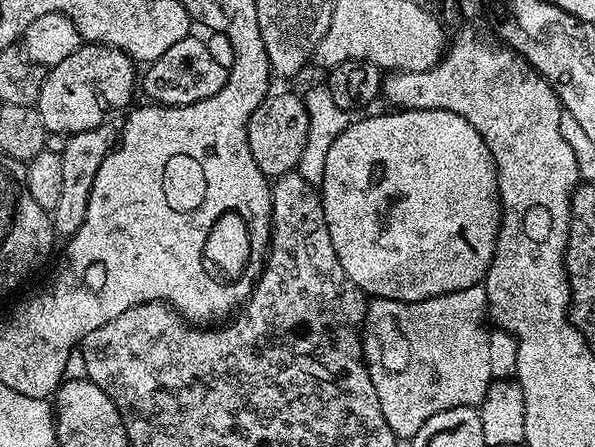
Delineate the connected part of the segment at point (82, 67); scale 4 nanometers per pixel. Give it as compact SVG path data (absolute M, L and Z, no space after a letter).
M84 42L65 61L48 70L37 104L41 121L52 135L70 137L108 122L110 111L123 107L137 91L137 64L130 55L103 43Z

